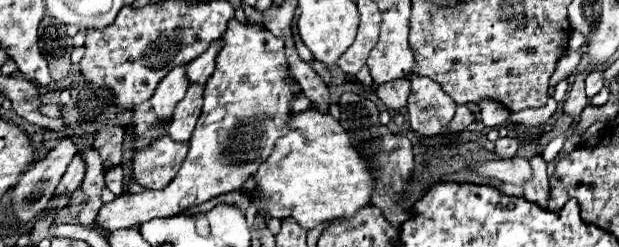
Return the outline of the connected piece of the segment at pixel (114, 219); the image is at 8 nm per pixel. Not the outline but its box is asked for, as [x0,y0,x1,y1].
[94,19,292,231]

